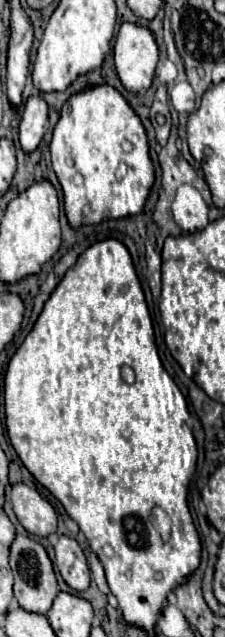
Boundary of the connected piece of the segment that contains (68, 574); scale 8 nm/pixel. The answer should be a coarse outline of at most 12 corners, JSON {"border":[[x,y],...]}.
{"border":[[60,535],[56,565],[72,589],[84,591],[92,577],[76,539]]}

